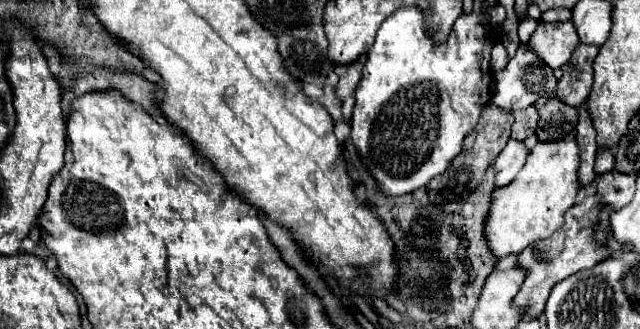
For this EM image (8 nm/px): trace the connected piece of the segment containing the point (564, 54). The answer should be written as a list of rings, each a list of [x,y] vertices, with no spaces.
[[[539,22],[525,48],[555,70],[571,58],[577,44],[579,40],[571,22]]]

